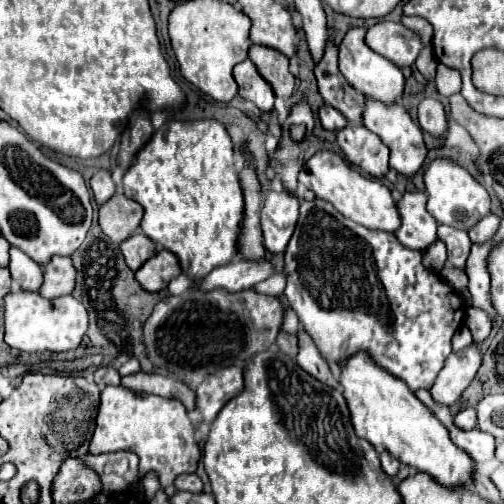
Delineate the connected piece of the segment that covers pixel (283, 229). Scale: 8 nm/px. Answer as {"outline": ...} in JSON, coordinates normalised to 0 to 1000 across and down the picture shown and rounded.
{"outline":[[[565,377],[538,381],[518,413],[518,452],[526,464],[526,492],[538,504],[565,500],[569,480],[593,433],[593,397]]]}

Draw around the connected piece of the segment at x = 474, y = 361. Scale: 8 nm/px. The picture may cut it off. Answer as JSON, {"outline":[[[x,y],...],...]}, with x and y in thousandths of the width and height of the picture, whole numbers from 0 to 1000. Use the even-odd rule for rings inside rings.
{"outline":[[[946,683],[927,687],[919,698],[895,702],[871,738],[863,762],[855,766],[855,786],[867,802],[895,806],[903,802],[923,770],[938,758],[946,730],[954,726],[954,702]]]}

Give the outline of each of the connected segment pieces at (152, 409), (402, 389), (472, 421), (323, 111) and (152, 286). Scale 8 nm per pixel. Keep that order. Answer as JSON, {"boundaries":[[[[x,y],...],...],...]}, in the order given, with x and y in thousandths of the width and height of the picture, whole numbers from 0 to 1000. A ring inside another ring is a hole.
{"boundaries":[[[[208,766],[192,821],[192,849],[177,881],[181,901],[260,893],[276,905],[280,944],[296,933],[315,937],[319,964],[339,964],[355,940],[387,937],[399,897],[383,869],[383,841],[367,806],[347,790],[308,782],[268,782],[248,766]]],[[[716,694],[696,702],[677,726],[673,758],[685,770],[685,794],[708,865],[724,869],[744,889],[764,889],[800,921],[855,940],[879,964],[903,968],[935,960],[938,913],[895,877],[891,853],[815,778],[815,770],[736,714],[732,698]]],[[[923,810],[903,825],[903,845],[911,845],[915,853],[938,853],[946,849],[946,817],[942,810]]],[[[641,206],[641,210],[633,214],[633,238],[637,238],[637,250],[641,250],[645,258],[661,258],[661,262],[665,262],[665,258],[677,258],[677,254],[685,254],[685,250],[692,246],[673,218],[665,218],[665,214],[649,210],[649,206]]],[[[319,492],[300,516],[292,516],[292,524],[284,524],[284,532],[276,532],[268,548],[288,575],[315,579],[331,571],[331,563],[355,544],[359,544],[355,512],[343,500]]]]}

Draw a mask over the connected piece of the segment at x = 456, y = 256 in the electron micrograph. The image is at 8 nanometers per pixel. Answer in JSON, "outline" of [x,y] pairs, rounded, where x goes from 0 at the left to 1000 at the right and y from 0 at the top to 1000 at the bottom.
{"outline":[[[871,444],[867,472],[879,476],[883,488],[887,488],[887,508],[891,508],[887,524],[919,532],[919,524],[927,516],[927,504],[931,504],[931,488],[935,488],[935,476],[931,476],[927,460],[911,456],[911,452]]]}

